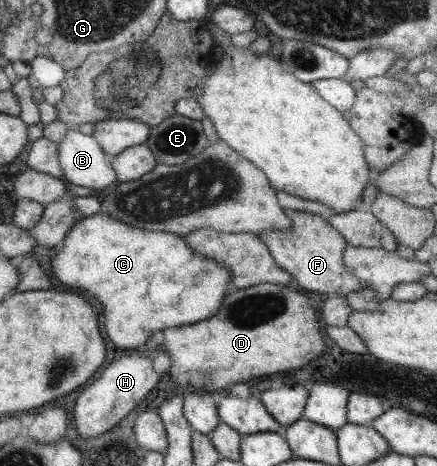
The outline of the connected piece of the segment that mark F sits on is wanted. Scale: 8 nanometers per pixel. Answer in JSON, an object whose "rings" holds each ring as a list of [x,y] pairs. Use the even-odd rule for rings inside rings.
{"rings":[[[285,209],[285,216],[291,221],[291,229],[269,229],[257,234],[259,240],[267,246],[273,261],[283,270],[290,273],[293,284],[307,291],[320,294],[347,295],[367,288],[367,285],[355,275],[343,268],[343,249],[347,247],[343,236],[337,228],[326,221],[325,216],[317,216],[303,211]]]}

